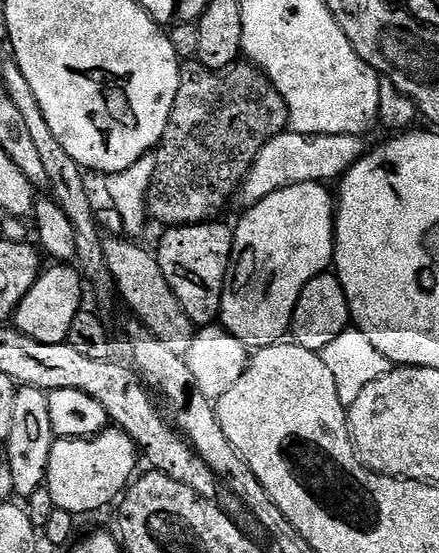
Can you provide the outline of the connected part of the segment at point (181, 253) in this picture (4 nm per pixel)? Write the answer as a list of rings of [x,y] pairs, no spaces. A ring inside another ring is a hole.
[[[222,221],[188,223],[185,227],[163,230],[162,240],[156,246],[160,269],[195,328],[217,324],[222,314],[222,294],[226,274],[230,272],[234,233],[229,226],[218,222]]]

